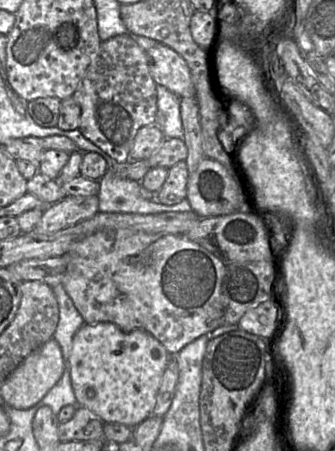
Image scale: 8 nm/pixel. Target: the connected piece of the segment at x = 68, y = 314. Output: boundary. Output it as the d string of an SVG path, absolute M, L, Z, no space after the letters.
M62 284L52 287L59 307L59 321L53 338L59 343L63 358L68 362L73 337L85 321Z

